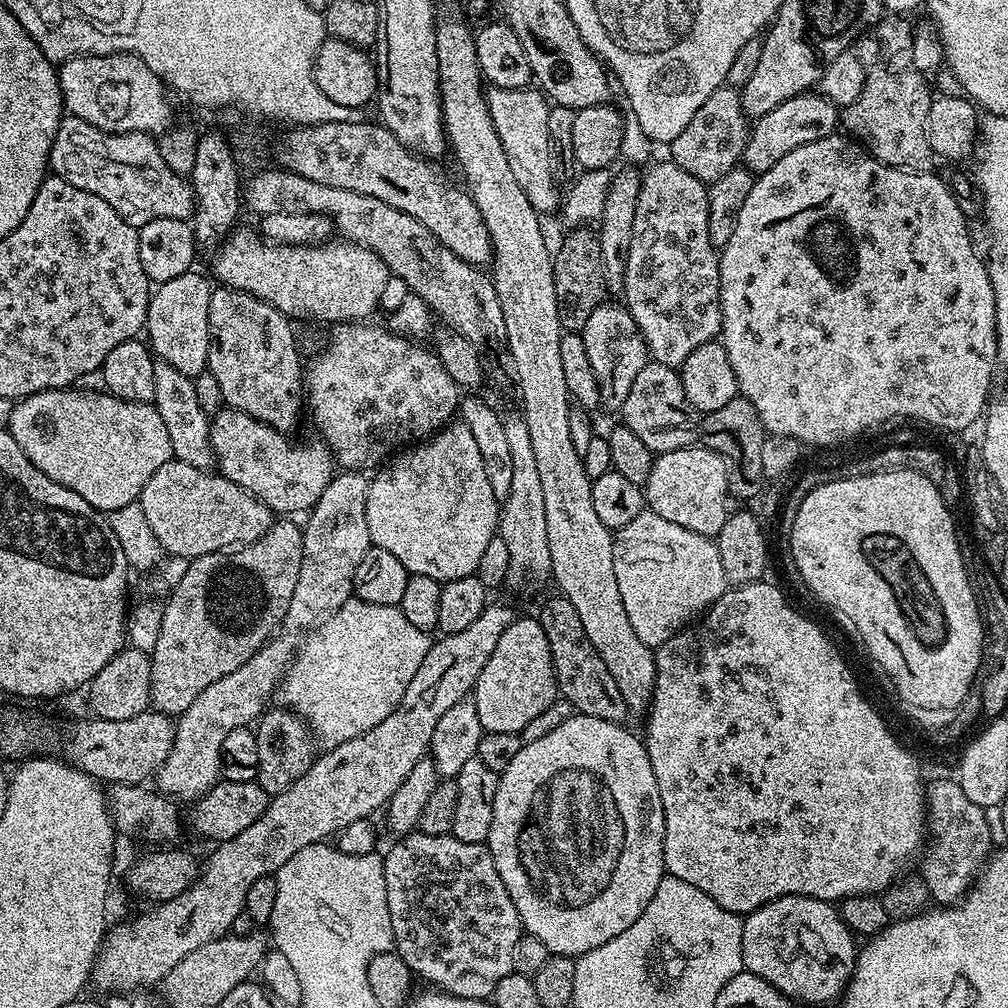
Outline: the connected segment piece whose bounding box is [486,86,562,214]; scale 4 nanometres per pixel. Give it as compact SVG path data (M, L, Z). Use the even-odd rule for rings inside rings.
M536 86L489 87L486 95L494 130L498 130L502 150L506 150L506 162L510 162L510 170L518 186L522 186L526 198L530 198L530 206L534 206L534 210L541 214L552 212L555 208L557 211L562 204L562 192L556 189L557 173L552 162L552 147L548 133L549 101Z

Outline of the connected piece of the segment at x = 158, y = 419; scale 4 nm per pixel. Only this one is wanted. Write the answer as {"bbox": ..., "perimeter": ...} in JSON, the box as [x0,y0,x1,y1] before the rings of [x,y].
{"bbox":[14,386,173,514],"perimeter":[[[76,386],[51,388],[17,399],[14,404],[14,435],[26,458],[30,458],[32,465],[42,470],[42,474],[74,490],[74,494],[82,494],[82,498],[99,512],[111,514],[122,506],[137,503],[154,470],[173,459],[170,434],[166,434],[162,414],[158,414],[156,405],[151,402],[124,400],[107,390],[79,392],[78,389]]]}

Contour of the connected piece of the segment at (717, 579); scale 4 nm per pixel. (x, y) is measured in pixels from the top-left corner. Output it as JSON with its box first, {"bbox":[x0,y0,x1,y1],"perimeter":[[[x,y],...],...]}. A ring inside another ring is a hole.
{"bbox":[614,510,729,650],"perimeter":[[[647,510],[640,512],[634,522],[615,533],[614,578],[618,578],[622,606],[626,606],[626,614],[630,617],[630,626],[634,626],[634,634],[638,634],[638,638],[642,638],[642,642],[646,642],[646,646],[654,650],[707,612],[712,603],[729,587],[715,539],[694,534],[694,530],[686,530],[686,526],[666,522],[666,518],[658,518],[658,514]]]}

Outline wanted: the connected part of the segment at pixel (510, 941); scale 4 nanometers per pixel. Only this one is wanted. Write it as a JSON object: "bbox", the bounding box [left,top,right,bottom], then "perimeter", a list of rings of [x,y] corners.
{"bbox":[383,830,522,1000],"perimeter":[[[419,830],[397,840],[389,852],[383,853],[394,950],[410,966],[413,977],[421,976],[428,983],[425,985],[458,998],[488,1000],[498,981],[513,972],[514,946],[518,946],[522,925],[487,843],[458,842],[450,834],[435,836]]]}

